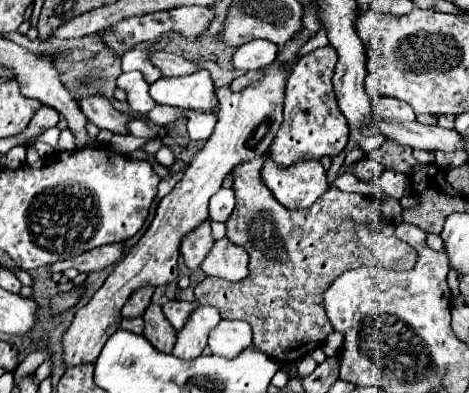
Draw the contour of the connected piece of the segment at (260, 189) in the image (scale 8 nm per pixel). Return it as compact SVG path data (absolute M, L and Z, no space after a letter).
M252 158L236 166L236 170L232 170L234 176L232 190L236 194L236 208L226 220L226 238L246 248L250 256L250 264L248 264L250 274L240 282L226 282L208 276L204 282L196 286L194 294L200 304L218 308L222 318L248 322L254 332L254 346L258 350L264 350L280 364L290 364L290 362L298 362L312 350L320 348L326 336L334 332L324 310L322 294L324 290L328 290L330 282L336 280L336 276L360 266L382 266L386 270L410 270L416 262L416 252L412 246L408 246L406 242L394 236L392 224L388 224L386 220L380 218L380 214L376 214L376 204L372 202L372 196L368 200L362 194L348 194L330 186L312 208L288 210L280 206L272 198L272 192L264 186L264 180L260 178L262 164L264 158Z

